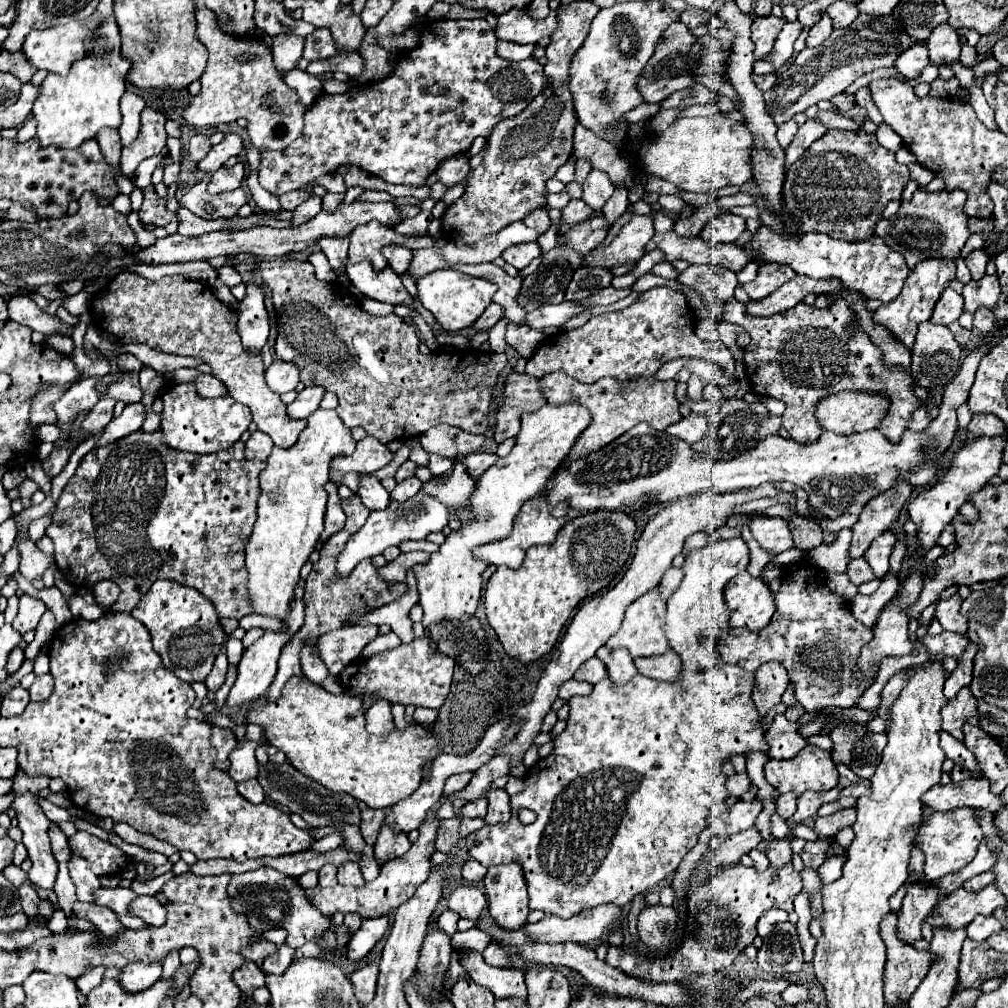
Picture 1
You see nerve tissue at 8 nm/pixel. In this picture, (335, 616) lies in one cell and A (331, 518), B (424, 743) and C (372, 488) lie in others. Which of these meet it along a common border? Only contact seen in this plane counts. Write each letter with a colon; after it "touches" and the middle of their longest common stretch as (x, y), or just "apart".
A: touches (344, 522)
B: touches (282, 689)
C: touches (363, 502)

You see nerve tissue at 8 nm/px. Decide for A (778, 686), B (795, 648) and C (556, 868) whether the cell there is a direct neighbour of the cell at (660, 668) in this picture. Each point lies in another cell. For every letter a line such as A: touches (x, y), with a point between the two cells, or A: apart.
A: apart
B: apart
C: touches (665, 680)

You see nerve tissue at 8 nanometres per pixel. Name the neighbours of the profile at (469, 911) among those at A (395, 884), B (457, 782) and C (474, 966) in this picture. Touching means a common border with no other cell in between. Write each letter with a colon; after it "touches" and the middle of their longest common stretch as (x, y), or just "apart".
A: apart
B: apart
C: apart

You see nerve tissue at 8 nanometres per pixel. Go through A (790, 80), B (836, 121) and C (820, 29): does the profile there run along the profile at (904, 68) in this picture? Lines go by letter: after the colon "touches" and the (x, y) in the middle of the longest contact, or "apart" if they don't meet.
A: touches (902, 51)
B: apart
C: apart

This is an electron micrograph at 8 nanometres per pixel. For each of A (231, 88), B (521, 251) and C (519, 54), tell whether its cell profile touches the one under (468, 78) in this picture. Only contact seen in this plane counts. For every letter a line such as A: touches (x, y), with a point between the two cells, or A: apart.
A: touches (292, 141)
B: apart
C: touches (507, 58)

